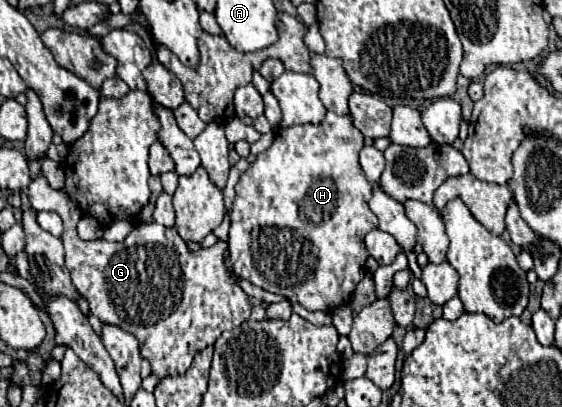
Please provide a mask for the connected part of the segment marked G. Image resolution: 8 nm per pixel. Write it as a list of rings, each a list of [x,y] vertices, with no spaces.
[[[43,175],[31,181],[29,201],[35,211],[55,211],[63,219],[61,241],[65,245],[65,265],[71,271],[73,285],[79,291],[85,291],[91,313],[97,315],[101,323],[117,325],[139,339],[141,357],[151,363],[153,375],[157,375],[159,379],[167,375],[183,375],[189,369],[197,351],[213,345],[223,331],[231,331],[233,327],[239,327],[243,321],[249,319],[249,297],[243,293],[243,289],[235,285],[223,265],[223,253],[227,251],[225,241],[217,241],[209,249],[189,251],[175,227],[163,227],[153,221],[139,223],[119,243],[111,243],[105,239],[81,241],[77,235],[77,203],[73,203],[73,199],[69,199],[69,195],[65,195],[63,191],[51,189]]]

